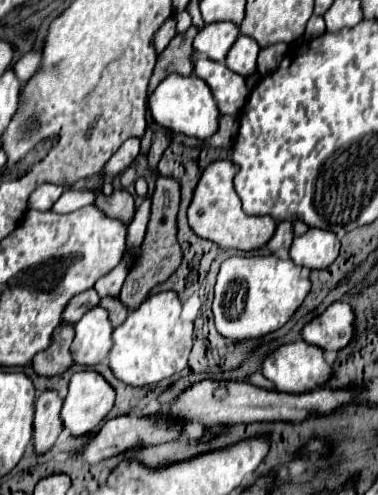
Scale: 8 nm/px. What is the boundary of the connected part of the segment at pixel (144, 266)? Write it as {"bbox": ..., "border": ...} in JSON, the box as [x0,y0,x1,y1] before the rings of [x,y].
{"bbox":[101,178,181,326],"border":[[[171,178],[155,180],[155,190],[153,190],[153,196],[151,196],[151,218],[149,218],[149,224],[147,224],[147,234],[145,234],[145,240],[143,240],[143,244],[139,248],[137,262],[129,270],[127,280],[125,280],[125,284],[121,288],[123,302],[119,298],[113,298],[113,296],[101,298],[103,308],[109,310],[109,320],[113,322],[113,326],[119,326],[127,316],[127,308],[137,308],[143,302],[143,298],[151,292],[151,288],[157,286],[159,282],[167,280],[177,270],[177,266],[181,264],[181,248],[177,244],[177,220],[175,220],[177,218],[177,208],[179,208],[179,184],[175,180],[171,180]]]}

